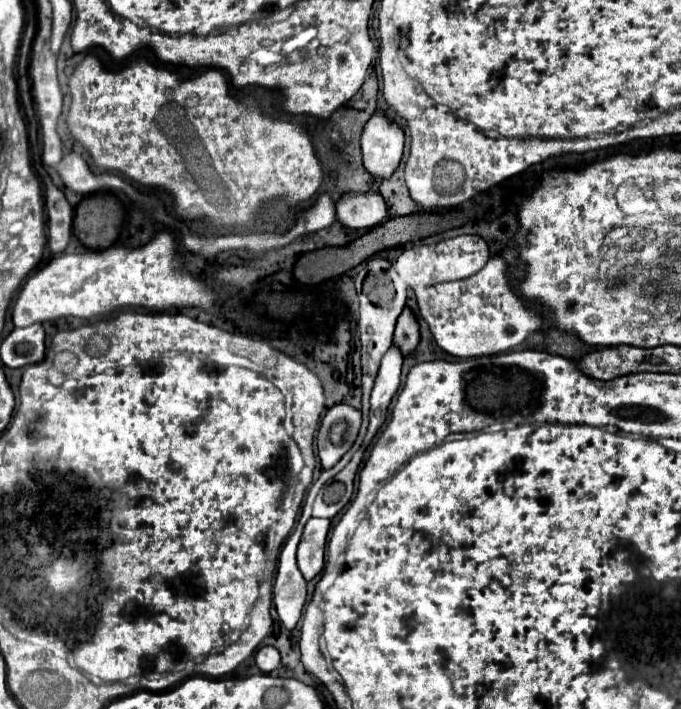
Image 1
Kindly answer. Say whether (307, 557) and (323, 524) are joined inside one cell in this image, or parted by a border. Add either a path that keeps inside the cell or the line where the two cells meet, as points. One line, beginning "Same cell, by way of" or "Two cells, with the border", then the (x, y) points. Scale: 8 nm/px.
Same cell, by way of (317, 536)

